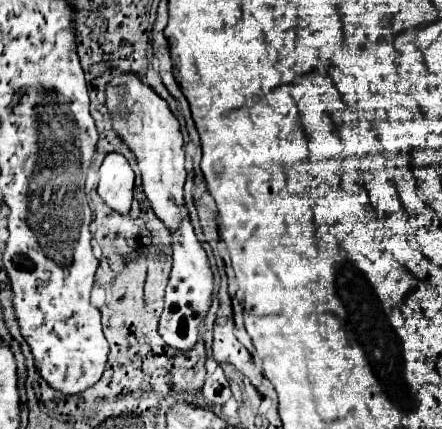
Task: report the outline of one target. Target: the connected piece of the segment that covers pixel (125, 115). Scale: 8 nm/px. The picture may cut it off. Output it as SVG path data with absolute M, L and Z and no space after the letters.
M118 73L112 83L108 83L106 91L106 107L112 115L112 129L114 133L130 147L136 155L140 175L142 175L142 189L148 201L152 203L154 213L164 221L164 225L174 231L178 229L180 219L184 213L180 207L184 205L184 149L182 149L182 133L176 115L170 111L168 103L150 87L146 85L140 75Z

